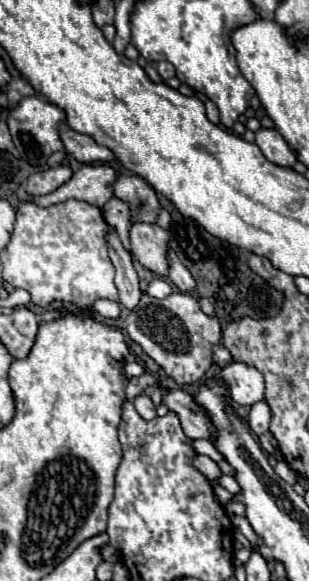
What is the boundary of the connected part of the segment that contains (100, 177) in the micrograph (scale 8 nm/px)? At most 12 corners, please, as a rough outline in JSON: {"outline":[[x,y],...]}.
{"outline":[[83,164],[55,192],[35,198],[51,206],[69,198],[97,208],[113,198],[117,170]]}

